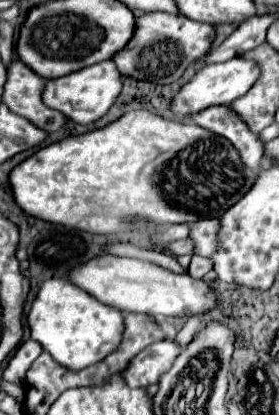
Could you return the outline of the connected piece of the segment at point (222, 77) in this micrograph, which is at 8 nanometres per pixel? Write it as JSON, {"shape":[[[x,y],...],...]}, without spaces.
{"shape":[[[235,56],[229,62],[207,64],[191,78],[191,82],[187,82],[177,92],[177,96],[173,98],[171,112],[189,116],[189,114],[199,112],[203,108],[209,108],[213,104],[231,104],[233,100],[237,100],[243,94],[247,94],[251,90],[251,86],[259,80],[259,76],[261,76],[261,68],[257,66],[257,62],[255,60],[245,60],[245,58],[239,58],[239,56]]]}

